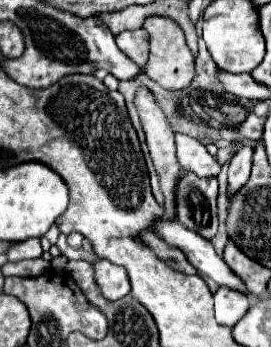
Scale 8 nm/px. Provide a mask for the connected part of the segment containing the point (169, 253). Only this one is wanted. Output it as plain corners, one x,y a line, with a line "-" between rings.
146,230
146,232
140,232
140,238
142,238
142,242
144,242
160,260
164,260
170,268
180,270
180,272
184,272
184,274
196,274
196,268
186,260
186,256
182,254
182,250
178,250
176,246
168,244
166,240
162,240
158,234

